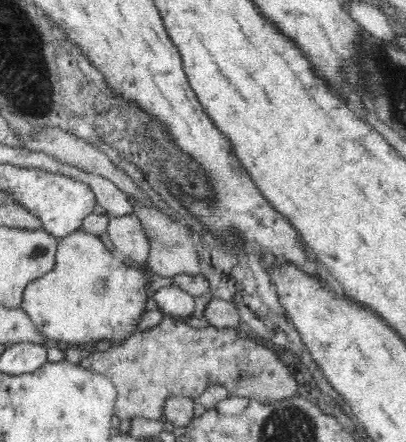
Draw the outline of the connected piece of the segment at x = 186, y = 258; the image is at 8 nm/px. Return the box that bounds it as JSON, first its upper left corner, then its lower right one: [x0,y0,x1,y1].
[129,198,201,279]

